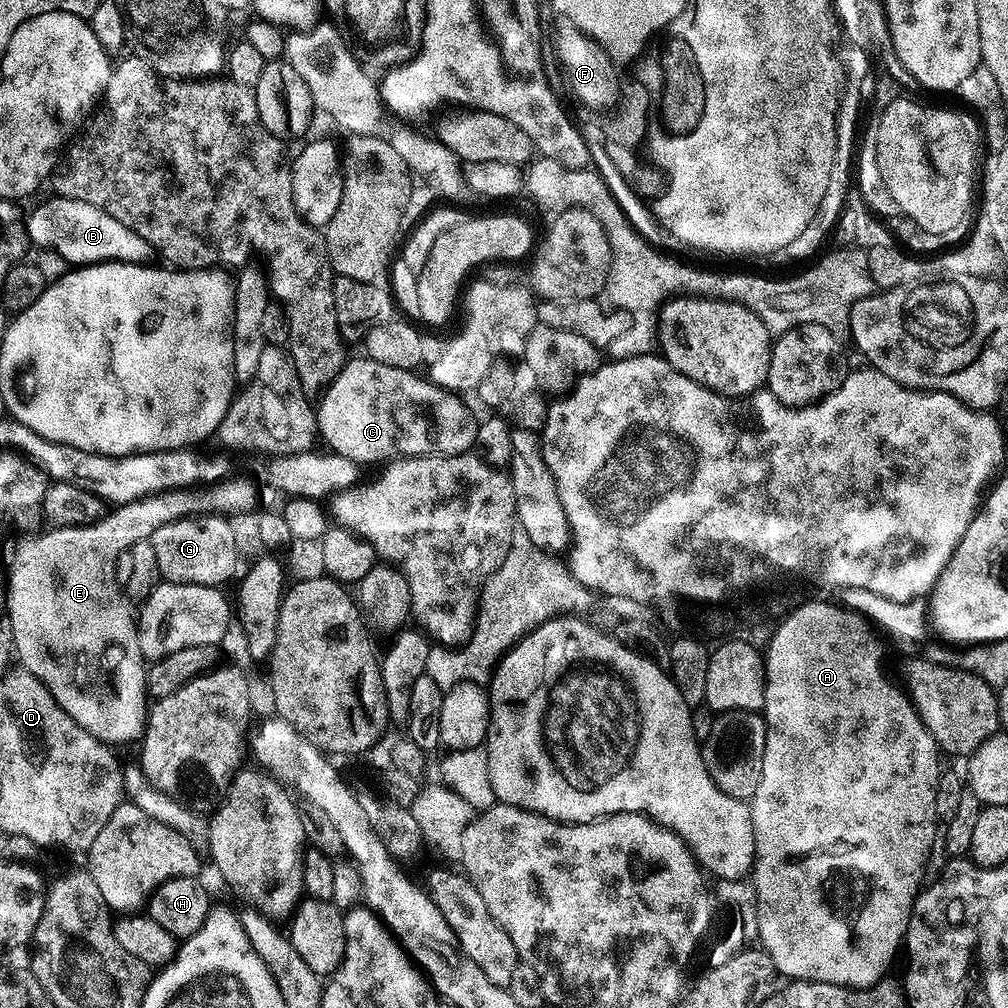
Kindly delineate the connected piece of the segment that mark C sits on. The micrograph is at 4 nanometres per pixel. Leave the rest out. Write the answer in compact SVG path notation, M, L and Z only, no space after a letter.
M357 355L357 360L349 359L345 363L344 369L336 375L334 382L324 389L322 395L319 397L318 407L315 409L316 426L318 429L318 436L321 441L325 440L329 444L331 451L337 456L352 460L357 466L364 466L364 464L376 464L387 461L389 458L399 458L402 456L457 456L463 452L469 451L476 442L476 426L478 423L478 416L475 416L462 401L459 400L455 391L441 388L438 384L433 384L431 379L424 380L415 371L407 372L401 368L394 366L382 366L382 362L374 362L368 359L367 356Z

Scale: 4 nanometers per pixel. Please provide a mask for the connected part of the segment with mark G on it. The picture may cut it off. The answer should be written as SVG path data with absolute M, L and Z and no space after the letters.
M201 514L158 526L152 532L151 541L161 577L170 584L197 584L207 588L224 586L232 575L235 577L236 536L227 522L220 514Z

